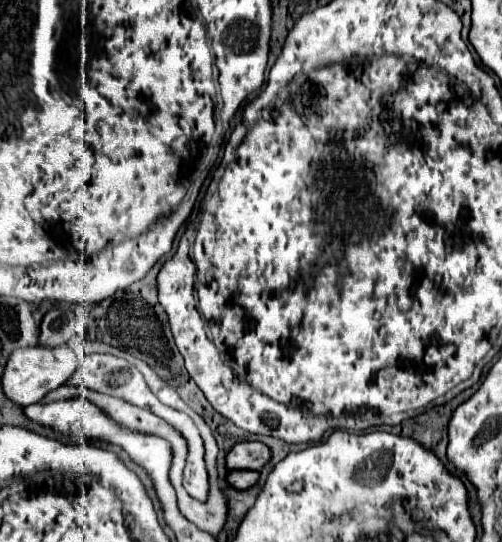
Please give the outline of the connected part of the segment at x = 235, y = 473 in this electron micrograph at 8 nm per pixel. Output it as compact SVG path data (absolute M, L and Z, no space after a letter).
M231 470L227 476L227 482L237 490L251 488L257 484L257 480L259 480L259 472L253 472L253 470Z

